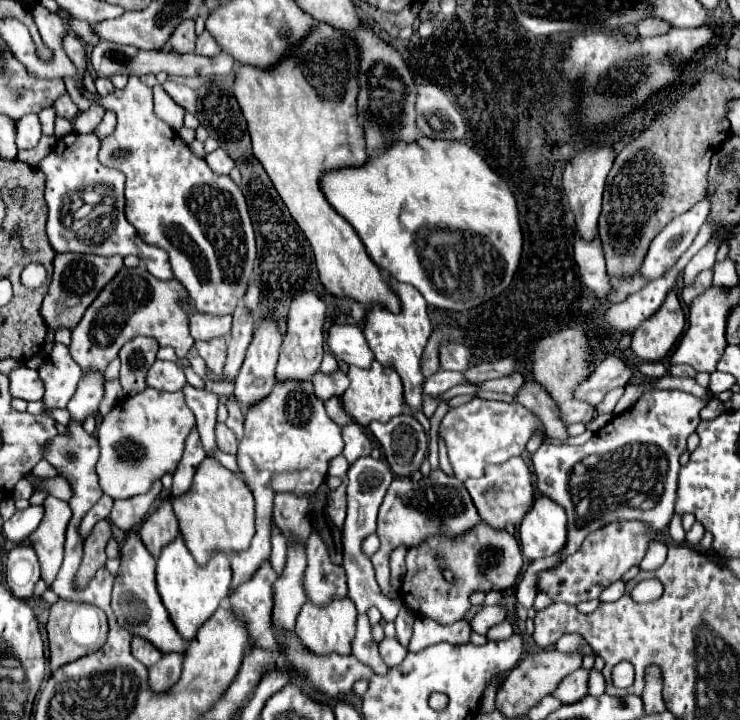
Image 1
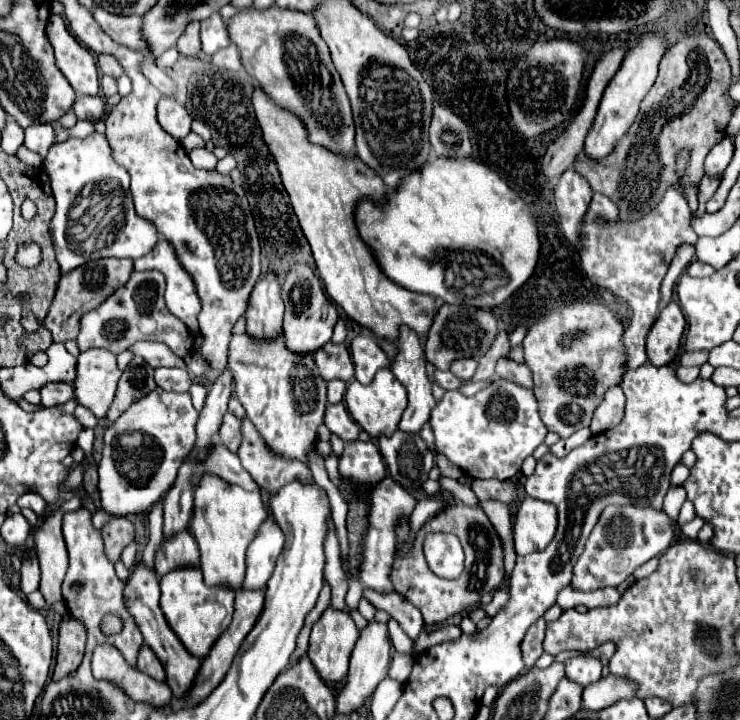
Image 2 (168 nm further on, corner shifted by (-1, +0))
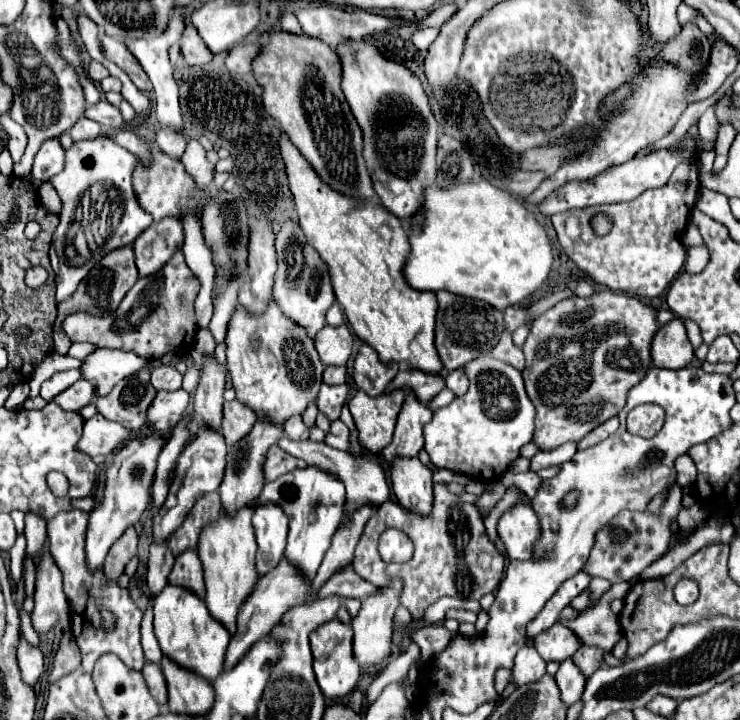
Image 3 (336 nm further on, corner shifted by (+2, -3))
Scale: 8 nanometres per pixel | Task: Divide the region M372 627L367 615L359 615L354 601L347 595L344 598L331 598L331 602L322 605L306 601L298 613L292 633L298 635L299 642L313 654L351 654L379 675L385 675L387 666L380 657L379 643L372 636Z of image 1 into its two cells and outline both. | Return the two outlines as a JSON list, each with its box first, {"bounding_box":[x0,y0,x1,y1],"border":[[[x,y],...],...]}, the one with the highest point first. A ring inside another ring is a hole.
[{"bounding_box":[292,595,357,654],"border":[[[350,595],[344,598],[331,598],[331,602],[322,605],[315,605],[306,601],[298,613],[295,629],[292,633],[298,635],[299,642],[307,647],[313,654],[351,654],[351,644],[357,630],[357,609]]]},{"bounding_box":[351,615,387,675],"border":[[[367,615],[357,616],[357,630],[351,644],[351,655],[358,661],[365,663],[379,675],[387,672],[386,663],[382,660],[379,653],[379,643],[372,636],[373,625],[369,622]]]}]

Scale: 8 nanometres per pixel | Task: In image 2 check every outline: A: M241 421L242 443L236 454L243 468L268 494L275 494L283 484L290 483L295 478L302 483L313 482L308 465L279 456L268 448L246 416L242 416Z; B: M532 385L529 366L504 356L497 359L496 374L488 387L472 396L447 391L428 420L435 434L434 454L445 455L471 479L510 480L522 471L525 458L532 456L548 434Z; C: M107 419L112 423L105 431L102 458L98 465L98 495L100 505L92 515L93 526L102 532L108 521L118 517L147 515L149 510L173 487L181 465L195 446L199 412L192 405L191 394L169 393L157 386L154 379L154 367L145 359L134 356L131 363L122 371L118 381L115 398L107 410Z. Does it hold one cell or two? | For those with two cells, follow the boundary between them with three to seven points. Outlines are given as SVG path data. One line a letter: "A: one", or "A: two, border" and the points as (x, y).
A: one
B: two, border (495, 375), (526, 386), (531, 390)
C: two, border (157, 387), (155, 386), (133, 402), (112, 423)

